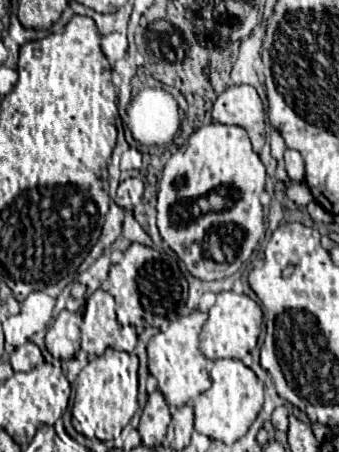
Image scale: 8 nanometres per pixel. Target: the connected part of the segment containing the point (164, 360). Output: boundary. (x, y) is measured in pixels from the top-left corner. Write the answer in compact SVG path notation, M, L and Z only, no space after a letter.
M193 310L191 314L171 322L171 326L165 332L159 332L147 344L149 372L157 378L159 390L163 392L169 406L183 406L211 386L209 372L205 368L207 358L199 350L199 332L205 320L207 320L207 312Z

